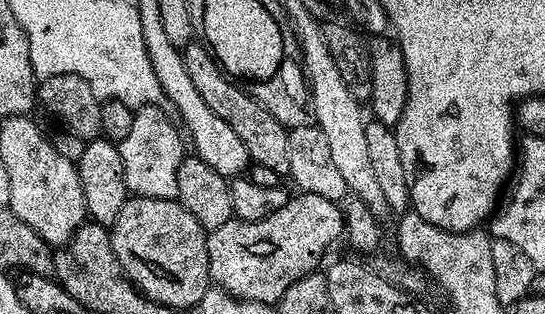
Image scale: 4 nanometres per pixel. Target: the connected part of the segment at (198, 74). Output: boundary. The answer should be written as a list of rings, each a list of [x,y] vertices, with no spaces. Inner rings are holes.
[[[190,43],[184,46],[183,56],[187,75],[191,75],[191,83],[195,83],[195,91],[203,95],[203,103],[243,139],[243,147],[247,147],[249,159],[252,164],[262,164],[264,167],[271,167],[271,170],[278,175],[285,175],[289,172],[287,163],[287,139],[289,129],[279,123],[257,100],[244,89],[240,84],[234,83],[221,71],[220,65],[213,59],[213,54],[201,43]]]

